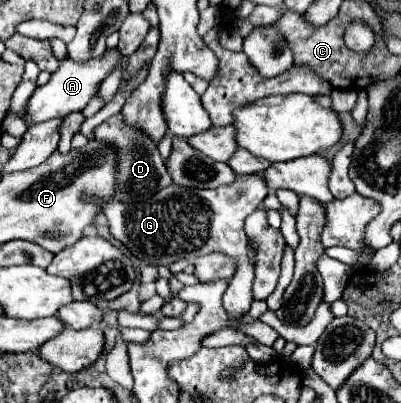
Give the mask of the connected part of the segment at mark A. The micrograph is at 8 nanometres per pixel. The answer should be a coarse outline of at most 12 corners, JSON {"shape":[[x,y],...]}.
{"shape":[[116,49],[88,63],[64,61],[36,87],[24,123],[84,109],[120,59]]}

